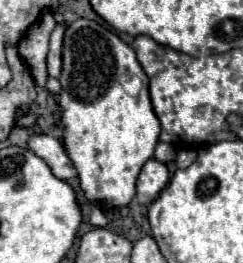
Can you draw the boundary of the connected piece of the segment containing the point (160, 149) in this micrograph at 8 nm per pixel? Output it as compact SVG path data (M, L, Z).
M160 142L160 144L156 146L156 150L154 150L154 158L156 158L158 162L162 162L162 164L170 164L170 162L174 162L174 158L176 158L176 150L174 150L174 146Z

